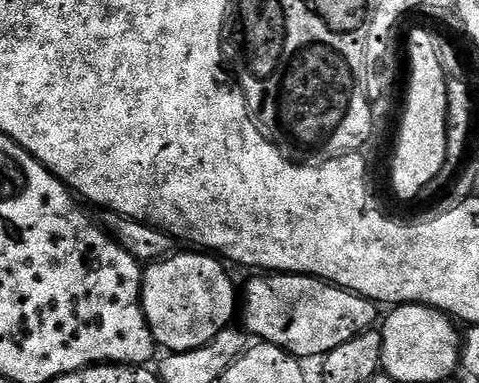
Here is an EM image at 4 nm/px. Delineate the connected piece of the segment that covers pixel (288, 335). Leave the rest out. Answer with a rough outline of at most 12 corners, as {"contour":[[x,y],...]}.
{"contour":[[257,274],[239,320],[258,341],[324,358],[378,305],[316,276]]}

